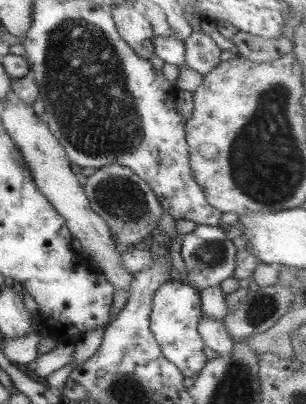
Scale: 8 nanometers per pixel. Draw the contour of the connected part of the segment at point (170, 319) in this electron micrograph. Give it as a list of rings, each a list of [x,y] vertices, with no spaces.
[[[176,279],[157,287],[149,312],[149,329],[157,347],[167,361],[173,363],[183,378],[194,378],[205,364],[204,345],[197,333],[197,322],[201,318],[200,291],[180,284]]]

